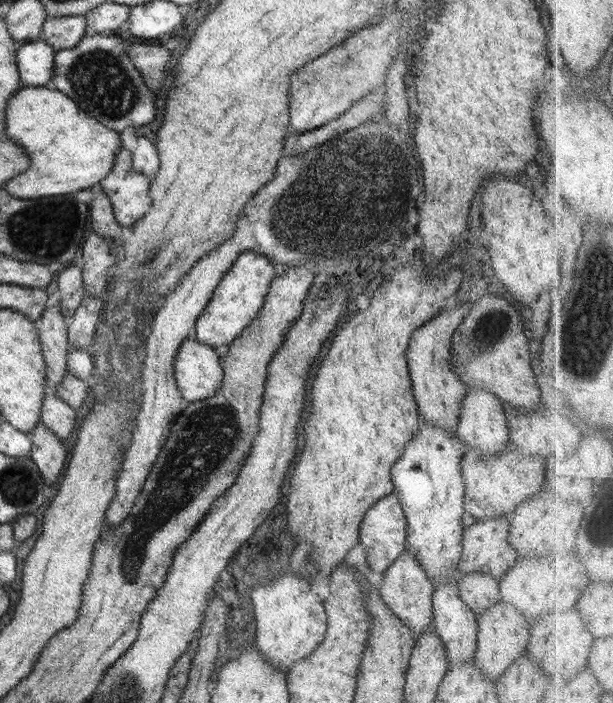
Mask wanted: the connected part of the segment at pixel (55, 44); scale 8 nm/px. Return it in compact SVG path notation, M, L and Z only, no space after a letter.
M50 16L42 25L42 40L55 51L75 47L88 34L85 16Z

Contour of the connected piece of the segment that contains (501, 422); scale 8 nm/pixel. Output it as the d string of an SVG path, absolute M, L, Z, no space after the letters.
M480 386L468 387L461 406L457 437L462 439L466 446L474 447L481 455L498 455L510 445L506 413L501 400L494 393Z

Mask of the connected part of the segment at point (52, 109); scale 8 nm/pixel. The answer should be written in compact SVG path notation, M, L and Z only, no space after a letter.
M51 85L46 87L32 86L32 88L22 86L20 92L8 100L4 134L12 142L22 146L30 158L30 168L24 174L12 178L4 186L10 196L14 196L14 198L40 198L40 196L72 194L78 190L92 188L96 182L99 185L110 174L116 154L121 148L120 134L102 126L100 122L96 122L96 118L90 118L88 114L84 114L80 108L76 108L76 104L77 102L72 102L72 98L68 98L64 92L52 88Z

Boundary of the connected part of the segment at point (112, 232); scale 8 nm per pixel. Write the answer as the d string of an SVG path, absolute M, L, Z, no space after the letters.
M103 190L94 193L94 200L90 201L90 214L92 214L91 227L96 234L114 239L116 236L120 238L122 226L116 220L110 199Z

